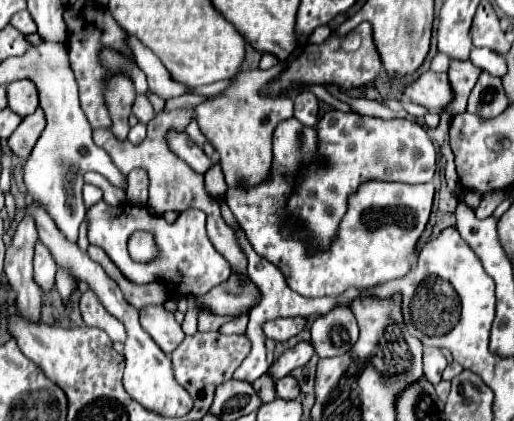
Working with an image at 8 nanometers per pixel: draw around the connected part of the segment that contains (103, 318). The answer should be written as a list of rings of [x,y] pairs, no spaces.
[[[88,289],[86,293],[82,293],[82,297],[80,297],[80,313],[82,313],[82,319],[84,319],[86,325],[98,327],[98,329],[106,331],[112,341],[124,341],[126,339],[126,335],[120,335],[120,323],[118,323],[118,319],[112,317],[100,305],[100,301],[94,295],[94,291]]]

